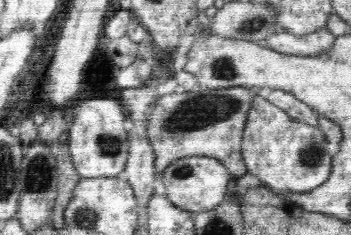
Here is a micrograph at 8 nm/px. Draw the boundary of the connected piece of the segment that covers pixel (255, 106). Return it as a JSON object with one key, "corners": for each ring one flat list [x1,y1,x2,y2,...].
{"corners":[[257,93,252,97,243,128,241,152,247,172,259,177,271,190,280,194,286,191,307,192,325,183,332,169,327,143,318,126,293,120,282,108]]}

